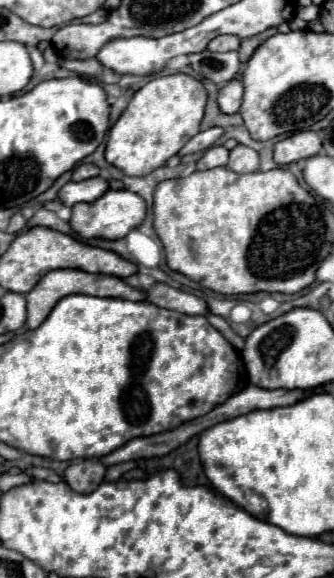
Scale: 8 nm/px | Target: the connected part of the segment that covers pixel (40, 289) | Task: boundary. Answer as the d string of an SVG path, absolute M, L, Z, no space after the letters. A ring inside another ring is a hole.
M50 270L28 294L28 318L26 326L28 328L38 328L46 316L52 312L56 302L68 294L90 294L90 296L112 296L112 298L124 298L124 300L146 300L146 292L136 290L128 286L122 278L116 276L104 276L104 274L90 274L84 270Z

